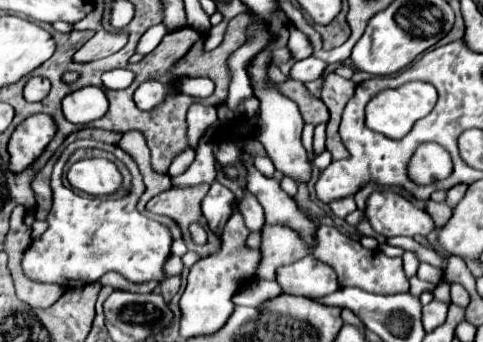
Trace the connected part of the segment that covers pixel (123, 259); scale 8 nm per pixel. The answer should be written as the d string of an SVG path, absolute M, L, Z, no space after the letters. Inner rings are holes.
M78 139L70 143L56 161L52 169L50 187L52 187L52 209L46 215L48 229L40 237L32 239L30 247L26 247L22 253L22 271L26 273L28 279L38 283L56 283L64 289L96 283L108 271L118 271L134 283L164 279L162 265L170 255L172 235L164 225L136 211L136 201L146 187L136 161L128 153L124 153L118 145L108 145L94 139ZM80 147L98 147L104 151L112 151L120 161L124 161L128 171L132 173L132 189L124 199L82 197L62 185L62 159L68 159L72 151Z

